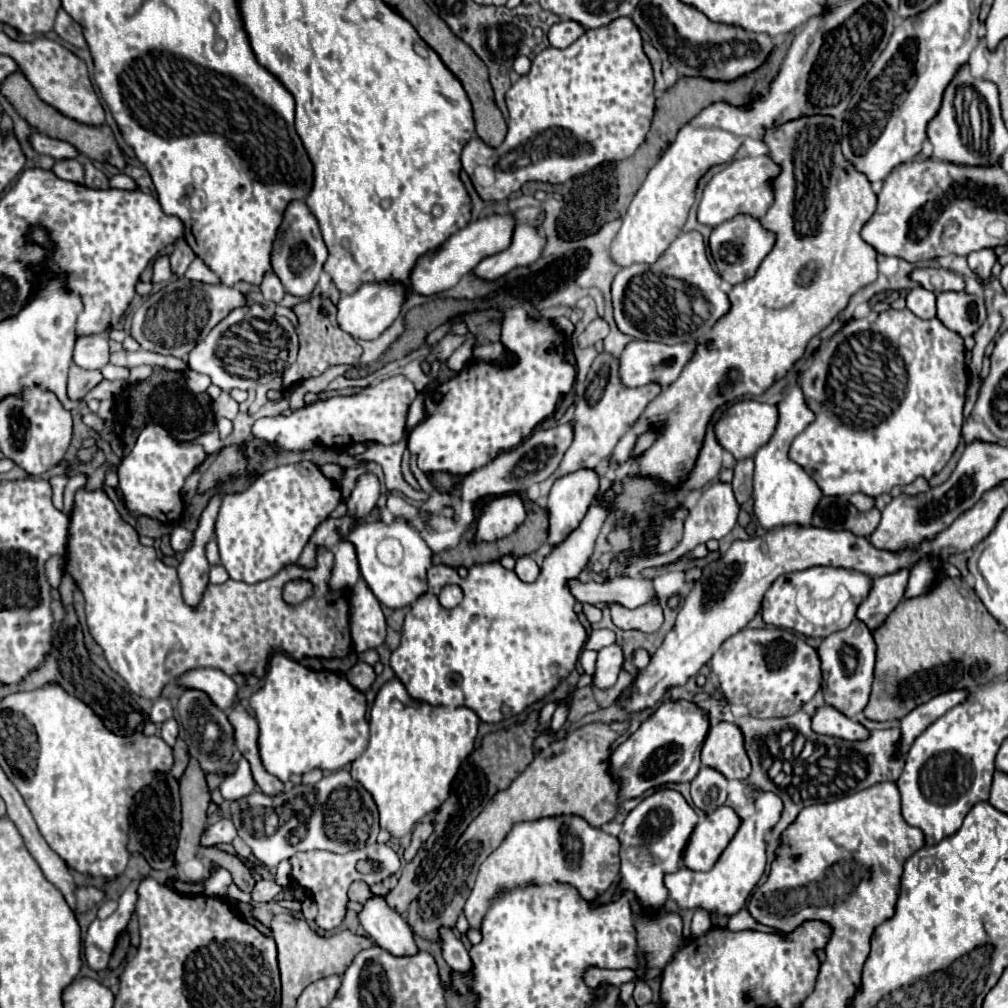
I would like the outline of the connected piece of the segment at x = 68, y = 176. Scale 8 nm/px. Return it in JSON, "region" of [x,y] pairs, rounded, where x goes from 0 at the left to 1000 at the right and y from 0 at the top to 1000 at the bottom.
{"region":[[[66,158],[66,160],[57,160],[53,166],[53,172],[63,178],[63,180],[70,180],[70,182],[78,182],[82,184],[82,164],[76,158]]]}

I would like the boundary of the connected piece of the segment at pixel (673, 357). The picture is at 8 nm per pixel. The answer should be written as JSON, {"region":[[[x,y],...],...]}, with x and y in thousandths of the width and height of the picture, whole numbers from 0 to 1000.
{"region":[[[695,334],[688,340],[672,340],[672,342],[660,342],[660,340],[648,340],[648,338],[628,338],[620,344],[618,352],[614,354],[614,374],[622,384],[636,384],[642,380],[666,382],[676,372],[676,366],[684,360],[684,354],[688,354],[691,342],[701,342],[701,340],[703,340],[701,334]]]}

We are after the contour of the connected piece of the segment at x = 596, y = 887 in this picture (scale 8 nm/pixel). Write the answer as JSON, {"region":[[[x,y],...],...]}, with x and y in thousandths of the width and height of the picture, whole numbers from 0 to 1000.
{"region":[[[574,809],[537,811],[509,818],[499,836],[477,856],[471,880],[461,896],[461,908],[469,922],[475,922],[477,912],[495,882],[519,880],[525,876],[564,876],[578,892],[592,892],[614,868],[614,832],[598,822],[586,820]]]}

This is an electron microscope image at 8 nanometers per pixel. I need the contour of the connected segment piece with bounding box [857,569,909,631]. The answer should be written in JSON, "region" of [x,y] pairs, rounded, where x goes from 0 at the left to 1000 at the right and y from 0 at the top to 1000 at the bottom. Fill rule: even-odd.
{"region":[[[890,566],[886,570],[876,570],[866,574],[864,588],[850,604],[850,614],[858,616],[864,626],[872,624],[880,610],[890,602],[890,598],[896,594],[900,584],[900,572],[902,566]]]}

